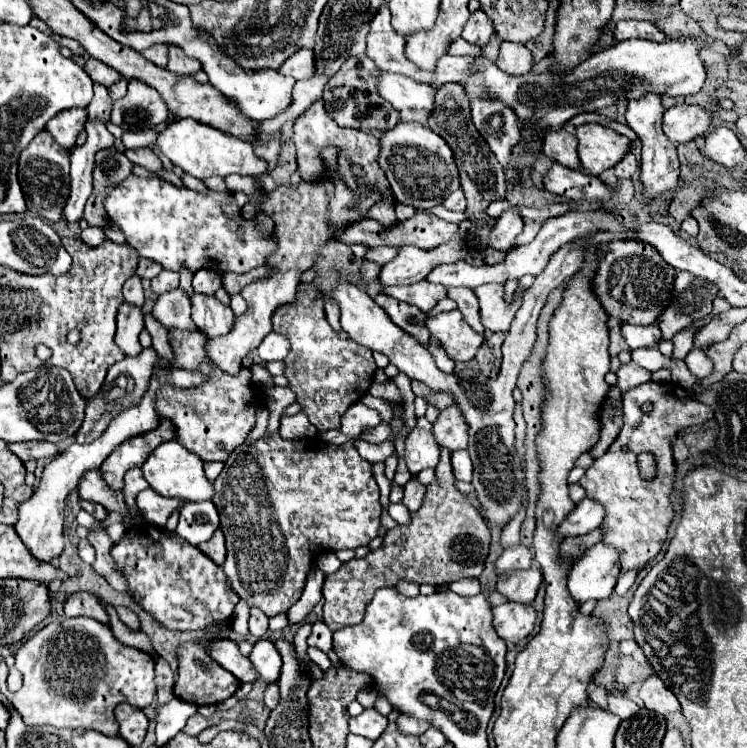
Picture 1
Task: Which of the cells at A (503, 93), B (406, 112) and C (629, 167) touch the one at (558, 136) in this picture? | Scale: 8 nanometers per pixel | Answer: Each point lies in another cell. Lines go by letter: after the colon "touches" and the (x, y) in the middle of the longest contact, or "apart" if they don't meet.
A: touches (552, 127)
B: apart
C: apart

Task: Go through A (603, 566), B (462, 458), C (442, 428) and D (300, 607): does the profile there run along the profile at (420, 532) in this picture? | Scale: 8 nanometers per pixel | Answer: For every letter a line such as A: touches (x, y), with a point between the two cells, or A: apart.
A: apart
B: touches (451, 466)
C: touches (446, 448)
D: touches (321, 587)

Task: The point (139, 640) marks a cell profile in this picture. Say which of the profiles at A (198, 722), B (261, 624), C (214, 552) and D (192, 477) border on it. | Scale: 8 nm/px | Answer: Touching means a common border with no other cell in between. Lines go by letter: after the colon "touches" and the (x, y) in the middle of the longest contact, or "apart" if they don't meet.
A: apart
B: apart
C: apart
D: apart

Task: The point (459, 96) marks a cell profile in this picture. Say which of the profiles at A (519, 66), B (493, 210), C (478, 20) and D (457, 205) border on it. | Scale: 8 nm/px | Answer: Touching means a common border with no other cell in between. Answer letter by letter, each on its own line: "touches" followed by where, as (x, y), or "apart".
A: apart
B: touches (488, 205)
C: apart
D: touches (465, 199)

